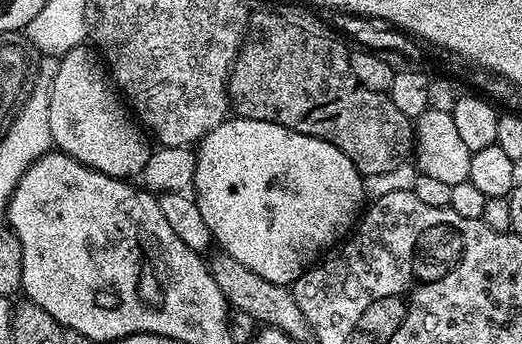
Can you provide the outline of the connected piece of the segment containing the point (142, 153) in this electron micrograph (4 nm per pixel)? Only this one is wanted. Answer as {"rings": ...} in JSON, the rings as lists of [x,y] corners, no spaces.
{"rings":[[[86,46],[68,50],[68,54],[60,57],[59,73],[51,86],[48,121],[53,147],[57,151],[68,154],[76,162],[93,168],[96,172],[103,172],[105,176],[137,177],[152,151],[151,145],[146,145],[147,137],[143,129],[132,119],[127,105],[120,99],[115,85],[108,79],[107,69],[100,63],[99,57]]]}

